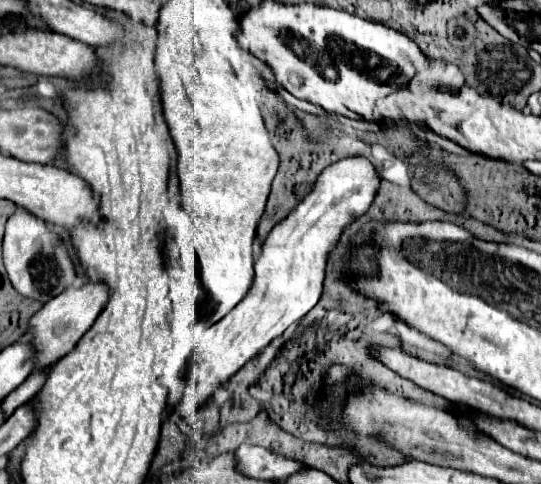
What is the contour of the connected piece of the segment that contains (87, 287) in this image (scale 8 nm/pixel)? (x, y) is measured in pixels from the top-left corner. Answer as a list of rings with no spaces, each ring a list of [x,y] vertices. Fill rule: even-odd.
[[[84,282],[80,288],[68,286],[58,296],[48,300],[38,314],[32,316],[28,330],[32,332],[32,342],[36,344],[40,354],[36,368],[52,366],[74,348],[74,344],[82,338],[82,334],[90,328],[90,324],[94,324],[98,314],[108,304],[110,292],[112,292],[110,286],[102,282]]]

